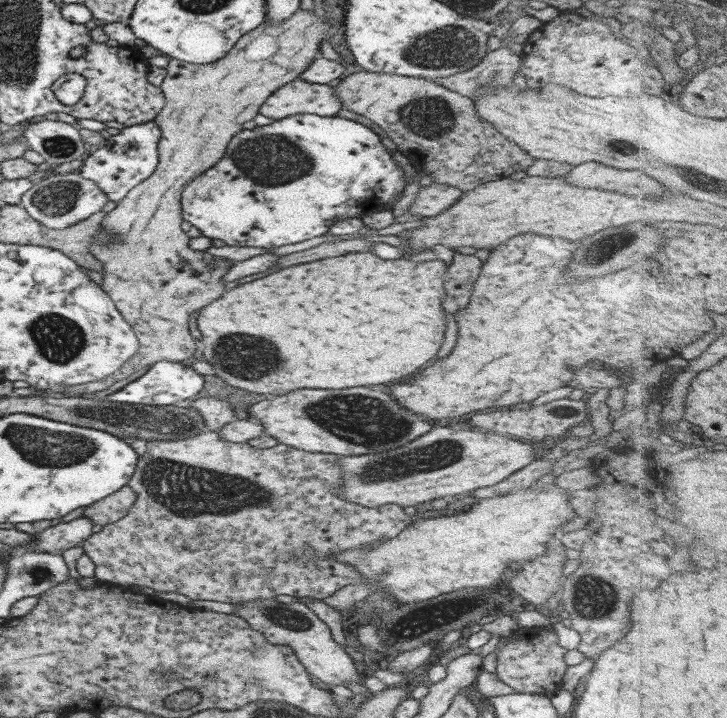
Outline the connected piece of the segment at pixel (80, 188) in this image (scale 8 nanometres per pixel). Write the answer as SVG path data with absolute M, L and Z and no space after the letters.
M79 172L57 173L41 179L19 198L19 205L33 220L54 232L95 214L103 208L105 202L107 195L103 195L103 191L95 185L95 182L81 177Z

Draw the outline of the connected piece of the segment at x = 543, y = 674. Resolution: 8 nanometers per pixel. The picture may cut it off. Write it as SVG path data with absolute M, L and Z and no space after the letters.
M518 627L508 638L511 641L508 640L504 643L496 653L495 672L497 678L503 684L511 687L514 692L546 696L553 694L568 666L564 661L564 654L567 650L557 645L557 636L550 627Z

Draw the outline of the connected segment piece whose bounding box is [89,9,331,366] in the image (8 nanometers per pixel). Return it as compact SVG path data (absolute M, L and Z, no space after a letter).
M297 9L292 16L274 26L262 23L254 30L243 34L231 51L214 63L183 63L168 57L166 76L159 86L164 98L163 108L152 119L161 129L161 138L157 142L156 151L157 166L153 174L129 189L127 194L116 202L115 207L106 212L99 226L100 234L104 234L103 238L107 235L107 242L98 241L89 244L89 253L103 264L101 288L113 300L115 308L121 312L127 324L131 325L137 343L145 344L137 346L135 350L137 354L133 354L131 358L135 360L133 366L141 364L151 366L157 361L180 362L189 358L199 348L195 346L198 344L196 340L189 334L187 320L191 314L196 314L199 308L225 294L225 284L221 282L221 278L230 266L227 266L224 258L219 258L221 276L217 274L213 276L213 270L216 268L213 262L218 258L189 248L189 238L180 227L181 191L195 176L206 172L207 168L211 168L222 158L231 136L242 130L243 122L249 122L258 113L259 106L265 102L267 96L281 86L296 80L299 74L319 56L319 43L324 39L330 26L329 18L324 13L316 13L313 9Z

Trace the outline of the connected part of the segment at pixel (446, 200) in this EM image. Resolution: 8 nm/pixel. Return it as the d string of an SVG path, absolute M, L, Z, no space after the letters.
M431 182L419 188L415 200L407 206L407 211L415 218L437 216L447 210L461 194L463 191L457 187Z

